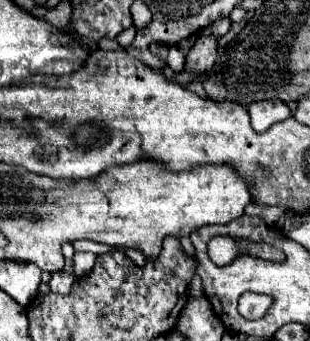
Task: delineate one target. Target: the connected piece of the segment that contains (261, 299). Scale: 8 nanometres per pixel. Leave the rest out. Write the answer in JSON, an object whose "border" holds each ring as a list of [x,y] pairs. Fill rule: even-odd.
{"border":[[[244,293],[238,300],[238,312],[248,320],[262,318],[266,311],[270,309],[272,301],[266,295],[260,293]]]}

